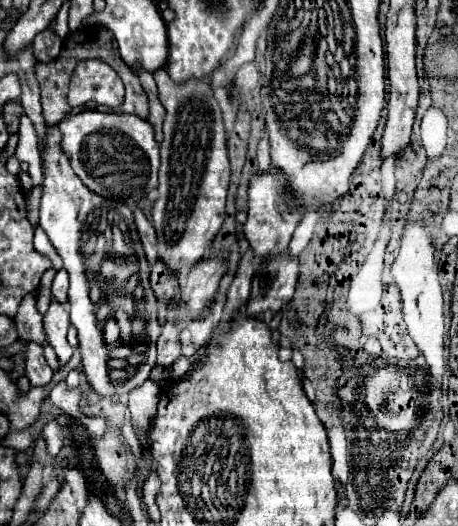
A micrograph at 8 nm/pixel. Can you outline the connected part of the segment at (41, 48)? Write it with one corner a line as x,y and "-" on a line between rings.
42,30
36,38
34,38
34,56
38,58
38,62
52,62
58,58
62,48
62,40
56,40
56,34
52,34
52,30

